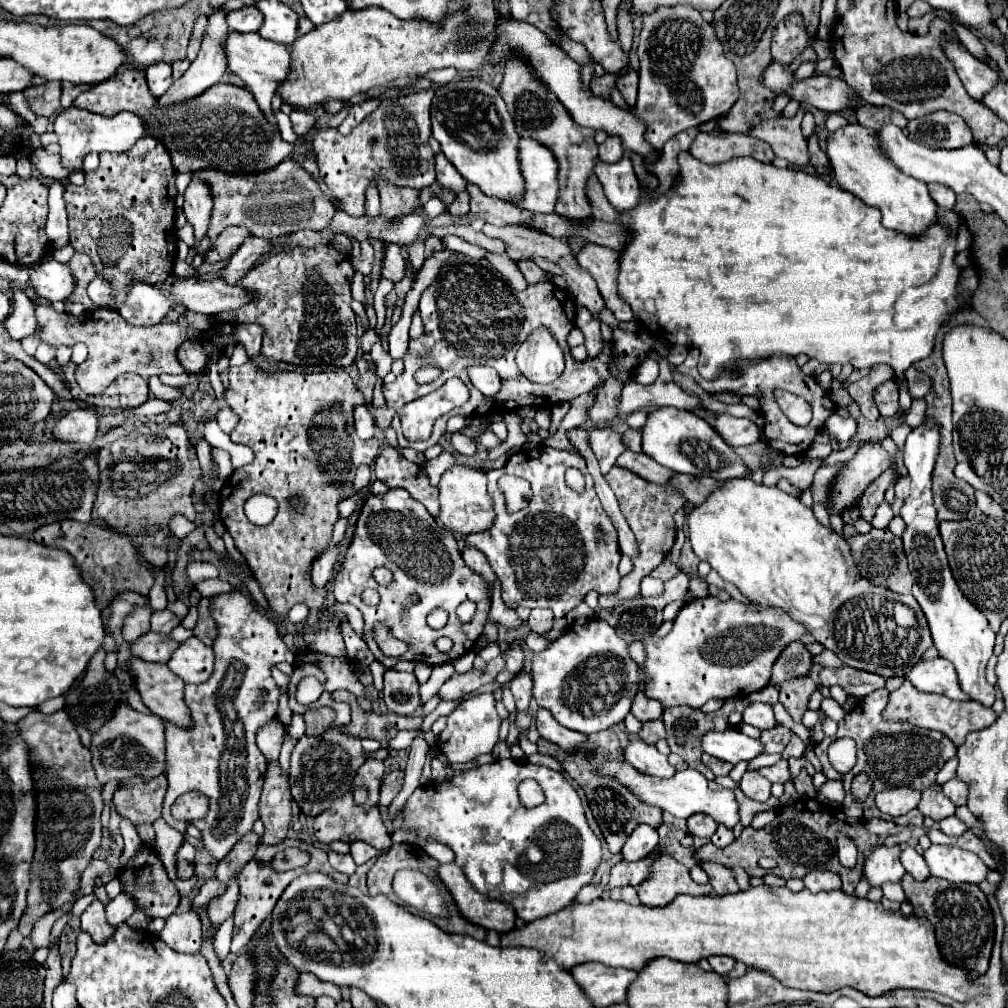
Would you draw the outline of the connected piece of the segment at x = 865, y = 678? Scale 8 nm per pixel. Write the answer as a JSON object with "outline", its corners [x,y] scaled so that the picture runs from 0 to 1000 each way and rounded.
{"outline":[[[835,661],[835,663],[815,663],[813,667],[813,679],[815,681],[827,681],[833,679],[843,690],[859,690],[869,683],[875,683],[879,673],[873,669],[865,669],[859,665]]]}

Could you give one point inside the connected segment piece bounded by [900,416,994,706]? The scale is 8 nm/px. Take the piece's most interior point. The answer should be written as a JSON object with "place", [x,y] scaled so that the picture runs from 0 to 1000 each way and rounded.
{"place":[953,628]}

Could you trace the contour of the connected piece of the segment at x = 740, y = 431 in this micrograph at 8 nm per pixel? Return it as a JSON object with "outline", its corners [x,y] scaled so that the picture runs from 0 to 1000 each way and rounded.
{"outline":[[[714,411],[710,415],[710,427],[724,442],[750,440],[756,435],[756,427],[750,419],[742,415],[728,415],[722,411]]]}

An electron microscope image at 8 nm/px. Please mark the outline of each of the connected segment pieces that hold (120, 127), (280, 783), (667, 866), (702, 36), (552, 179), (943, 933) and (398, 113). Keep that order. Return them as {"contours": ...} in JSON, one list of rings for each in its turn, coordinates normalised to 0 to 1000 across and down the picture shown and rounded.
{"contours":[[[[69,105],[56,115],[54,131],[56,131],[58,143],[60,143],[62,165],[67,167],[69,171],[77,171],[81,167],[83,155],[89,151],[125,151],[125,149],[129,149],[139,137],[145,135],[145,123],[143,123],[143,117],[133,111],[117,111],[115,115],[105,117],[105,115],[91,113],[87,109]]],[[[276,754],[266,756],[266,766],[264,766],[264,774],[262,774],[262,782],[260,782],[260,790],[258,790],[258,813],[262,815],[262,829],[260,829],[260,837],[276,837],[284,831],[284,823],[288,819],[288,782],[286,782],[286,772],[280,768]]],[[[659,847],[657,851],[651,853],[647,867],[643,873],[639,873],[631,883],[633,883],[633,891],[637,897],[641,899],[659,899],[663,895],[667,895],[669,889],[673,887],[687,887],[687,889],[696,889],[696,887],[704,887],[706,879],[704,877],[690,877],[685,871],[683,861],[679,861],[675,857],[669,859],[669,851]]],[[[667,6],[651,10],[643,18],[637,18],[639,26],[635,32],[633,42],[633,58],[635,58],[635,87],[633,87],[633,101],[629,107],[629,115],[641,123],[641,139],[651,147],[657,149],[659,141],[681,127],[694,125],[696,121],[720,113],[732,97],[732,83],[730,83],[730,67],[718,56],[714,40],[702,22],[696,20],[692,10],[685,6]]],[[[526,137],[514,141],[514,159],[520,177],[520,192],[512,200],[514,206],[540,212],[548,210],[554,192],[552,159],[536,141],[528,141]]],[[[897,867],[893,877],[899,885],[899,893],[907,899],[907,907],[919,911],[927,919],[929,935],[937,952],[944,958],[960,962],[964,970],[974,968],[980,962],[984,942],[984,905],[972,881],[968,877],[944,877],[925,869],[911,875],[903,867]]],[[[417,89],[407,95],[379,97],[377,105],[365,113],[345,135],[339,135],[333,127],[315,129],[310,135],[313,149],[317,175],[323,185],[339,200],[341,210],[347,214],[361,212],[361,190],[373,175],[385,177],[391,185],[407,185],[413,188],[425,187],[431,175],[431,153],[425,145],[427,137],[427,101],[431,89]]]]}

